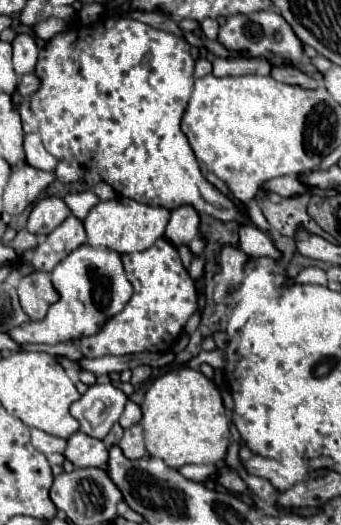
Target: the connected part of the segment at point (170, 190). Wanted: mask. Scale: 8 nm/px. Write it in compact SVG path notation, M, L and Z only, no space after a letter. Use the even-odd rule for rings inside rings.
M106 16L96 24L80 24L48 40L46 48L40 50L34 72L40 76L42 86L32 96L30 106L40 120L42 142L52 156L62 160L62 154L70 152L78 160L78 148L88 148L90 166L98 170L102 180L110 184L118 196L168 210L192 204L198 212L216 220L252 224L250 216L242 212L232 198L204 178L188 138L180 130L180 120L194 86L194 60L188 42L132 18Z

